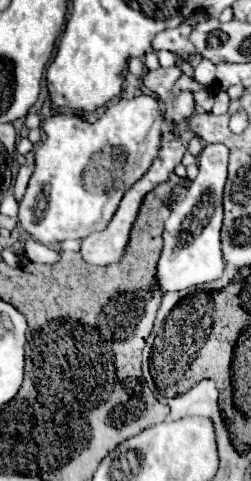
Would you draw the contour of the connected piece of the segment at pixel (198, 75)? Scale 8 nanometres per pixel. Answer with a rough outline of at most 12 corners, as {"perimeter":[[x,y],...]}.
{"perimeter":[[200,60],[194,70],[194,80],[210,88],[216,82],[210,60]]}

